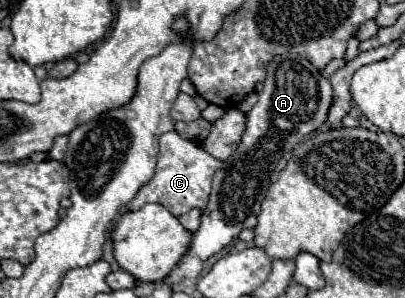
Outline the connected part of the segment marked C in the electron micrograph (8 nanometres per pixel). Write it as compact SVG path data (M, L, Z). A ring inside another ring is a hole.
M175 130L163 134L159 138L159 162L155 176L149 184L145 184L137 196L127 204L127 210L139 210L147 202L157 202L165 206L173 216L183 216L193 208L199 208L201 212L207 208L209 192L211 192L211 176L223 166L221 160L207 154L197 142L181 138Z

